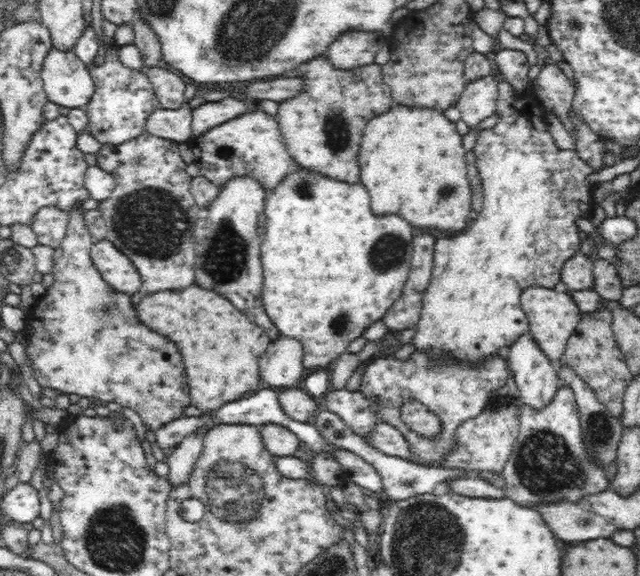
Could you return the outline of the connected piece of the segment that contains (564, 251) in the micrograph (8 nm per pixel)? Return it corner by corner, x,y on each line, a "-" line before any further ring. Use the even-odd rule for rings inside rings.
499,82
498,88
500,122
492,128
482,129
473,148
484,195
482,208
464,231
436,240
432,278
424,292
417,328
408,335
414,350
430,345
448,348
472,367
480,367
484,358
494,356
500,348
511,345
522,333
529,332
527,313
520,305
524,288
533,285
554,288
561,281
564,264
581,248
580,230
574,220
593,210
588,206
593,198
590,198
586,176
594,169
578,158
578,154
560,152
546,130
540,104
512,104
530,102
530,98
516,96
507,82

